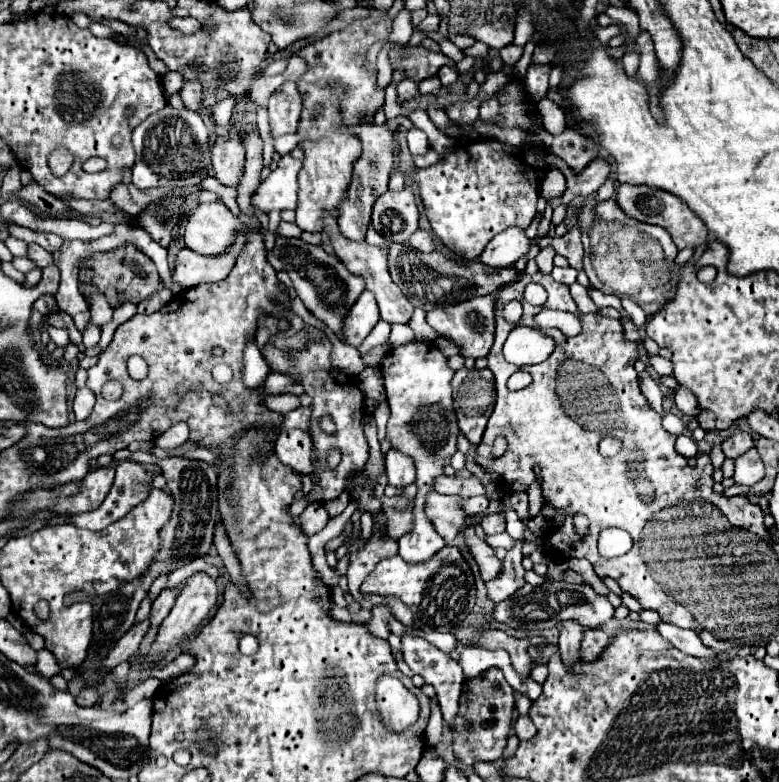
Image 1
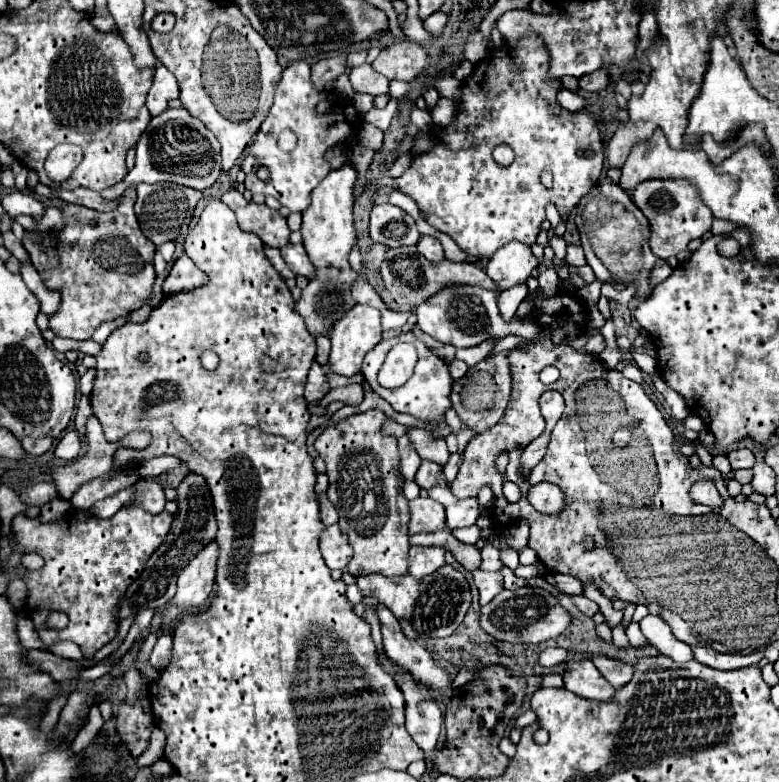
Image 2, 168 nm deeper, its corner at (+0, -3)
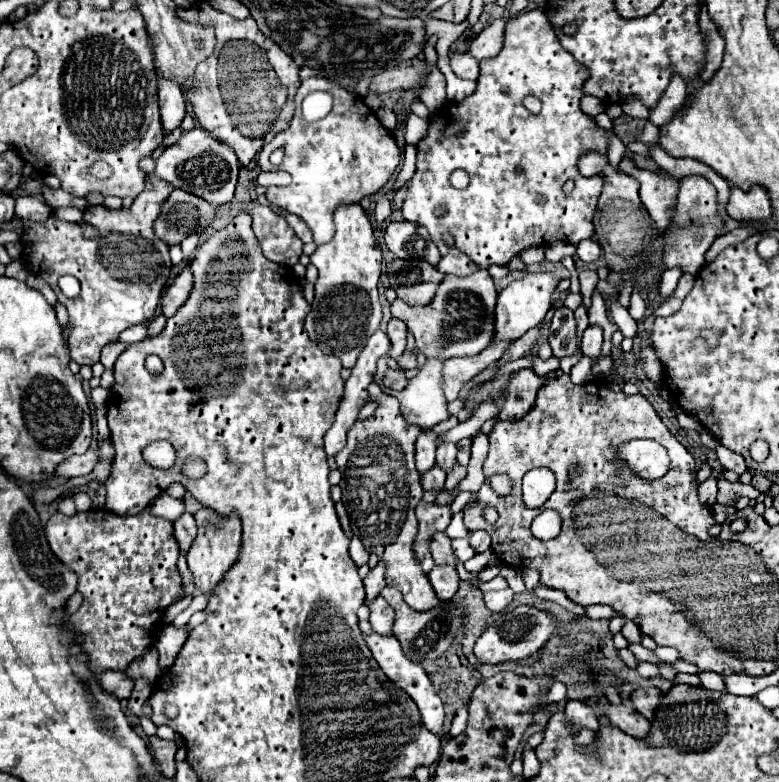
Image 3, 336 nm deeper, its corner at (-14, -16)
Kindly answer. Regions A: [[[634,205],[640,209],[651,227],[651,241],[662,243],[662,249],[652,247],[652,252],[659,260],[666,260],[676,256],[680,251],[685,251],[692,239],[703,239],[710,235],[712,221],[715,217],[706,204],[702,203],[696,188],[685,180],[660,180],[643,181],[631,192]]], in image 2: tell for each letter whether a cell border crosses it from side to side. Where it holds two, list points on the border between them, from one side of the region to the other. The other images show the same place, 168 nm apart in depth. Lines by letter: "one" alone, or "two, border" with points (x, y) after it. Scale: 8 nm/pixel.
A: one

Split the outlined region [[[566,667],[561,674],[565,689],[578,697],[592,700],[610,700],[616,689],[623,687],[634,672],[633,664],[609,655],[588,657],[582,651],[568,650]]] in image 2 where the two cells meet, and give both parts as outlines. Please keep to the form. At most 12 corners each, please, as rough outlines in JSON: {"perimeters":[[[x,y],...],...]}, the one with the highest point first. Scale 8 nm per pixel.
{"perimeters":[[[568,650],[561,674],[578,697],[610,700],[616,688],[592,657]],[[595,654],[594,666],[611,687],[620,689],[634,672],[633,664]]]}

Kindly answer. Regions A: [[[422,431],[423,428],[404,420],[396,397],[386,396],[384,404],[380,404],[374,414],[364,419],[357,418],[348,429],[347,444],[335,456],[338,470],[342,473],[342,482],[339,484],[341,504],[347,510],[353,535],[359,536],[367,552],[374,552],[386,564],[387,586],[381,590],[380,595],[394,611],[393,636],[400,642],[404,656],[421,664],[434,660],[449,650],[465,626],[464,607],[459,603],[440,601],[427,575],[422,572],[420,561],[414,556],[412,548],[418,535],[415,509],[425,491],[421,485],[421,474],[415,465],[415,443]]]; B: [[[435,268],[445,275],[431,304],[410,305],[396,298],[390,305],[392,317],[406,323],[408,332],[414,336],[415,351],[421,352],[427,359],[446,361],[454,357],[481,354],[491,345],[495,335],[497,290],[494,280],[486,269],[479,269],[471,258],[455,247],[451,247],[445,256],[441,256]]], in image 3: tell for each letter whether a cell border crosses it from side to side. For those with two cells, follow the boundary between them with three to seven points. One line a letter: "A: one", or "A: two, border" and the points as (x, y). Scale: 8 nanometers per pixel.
A: two, border (387, 585), (394, 586), (403, 599), (417, 611), (425, 611), (441, 601)
B: two, border (479, 269), (463, 276), (455, 274), (445, 275)

